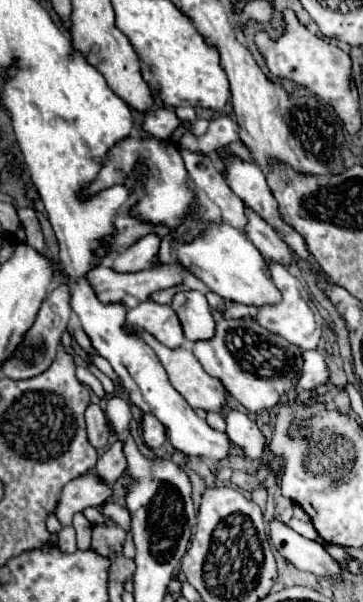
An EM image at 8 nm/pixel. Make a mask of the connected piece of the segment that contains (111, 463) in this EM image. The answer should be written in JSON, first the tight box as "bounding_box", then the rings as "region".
{"bounding_box":[93,442,125,486],"region":[[[115,442],[99,460],[97,466],[93,468],[93,474],[99,478],[99,482],[111,486],[123,472],[125,472],[125,456],[123,456],[123,444]]]}

